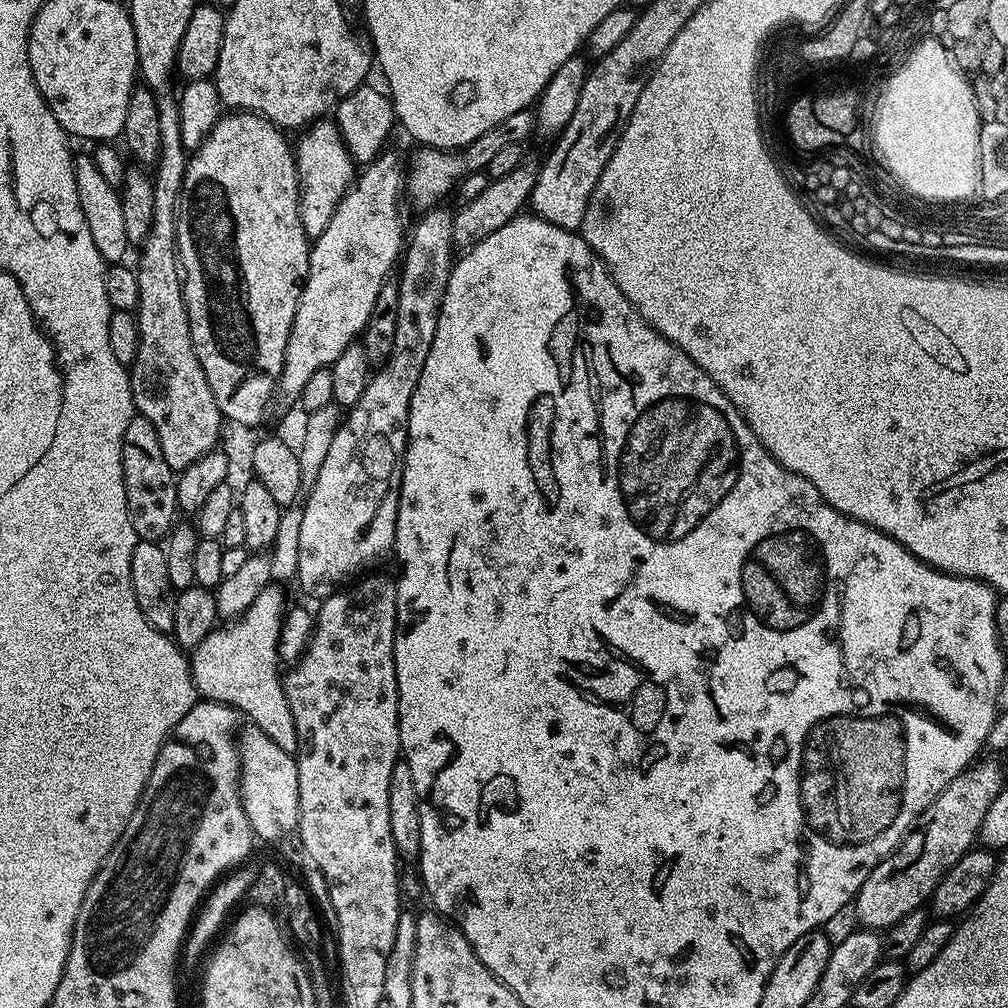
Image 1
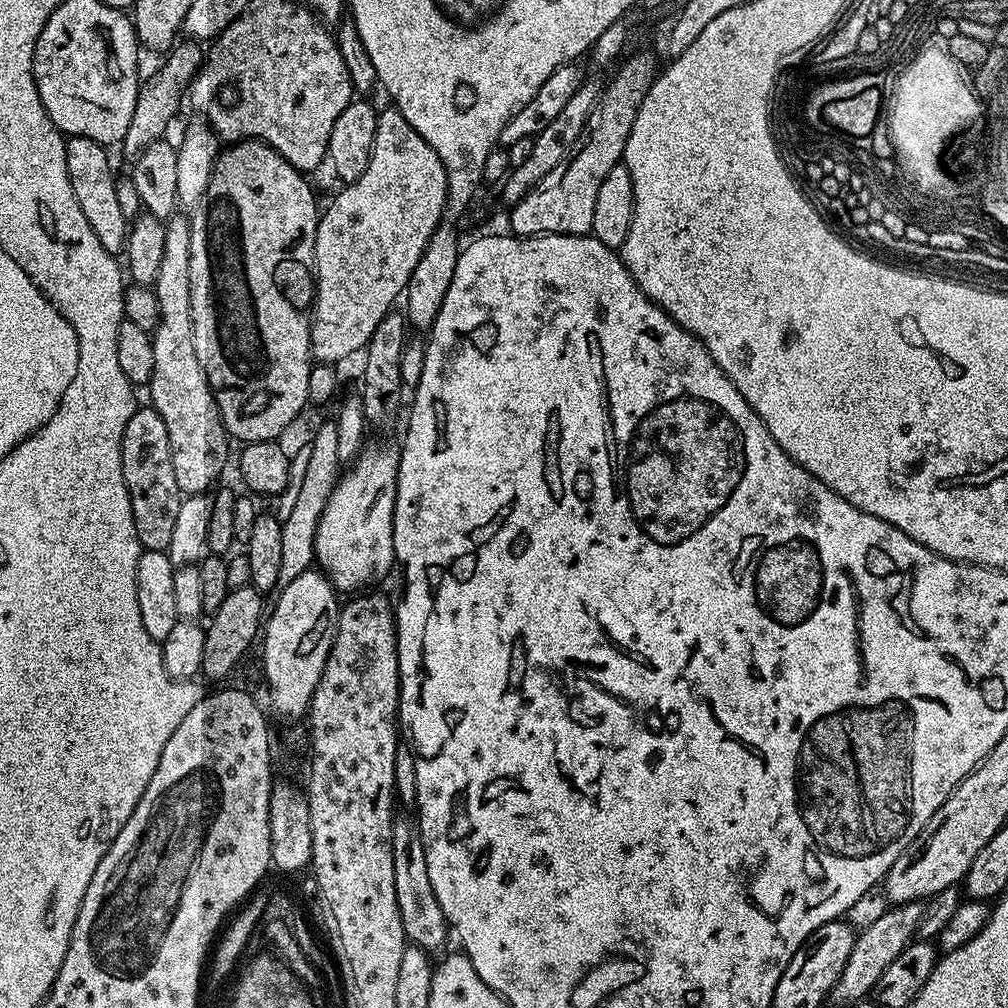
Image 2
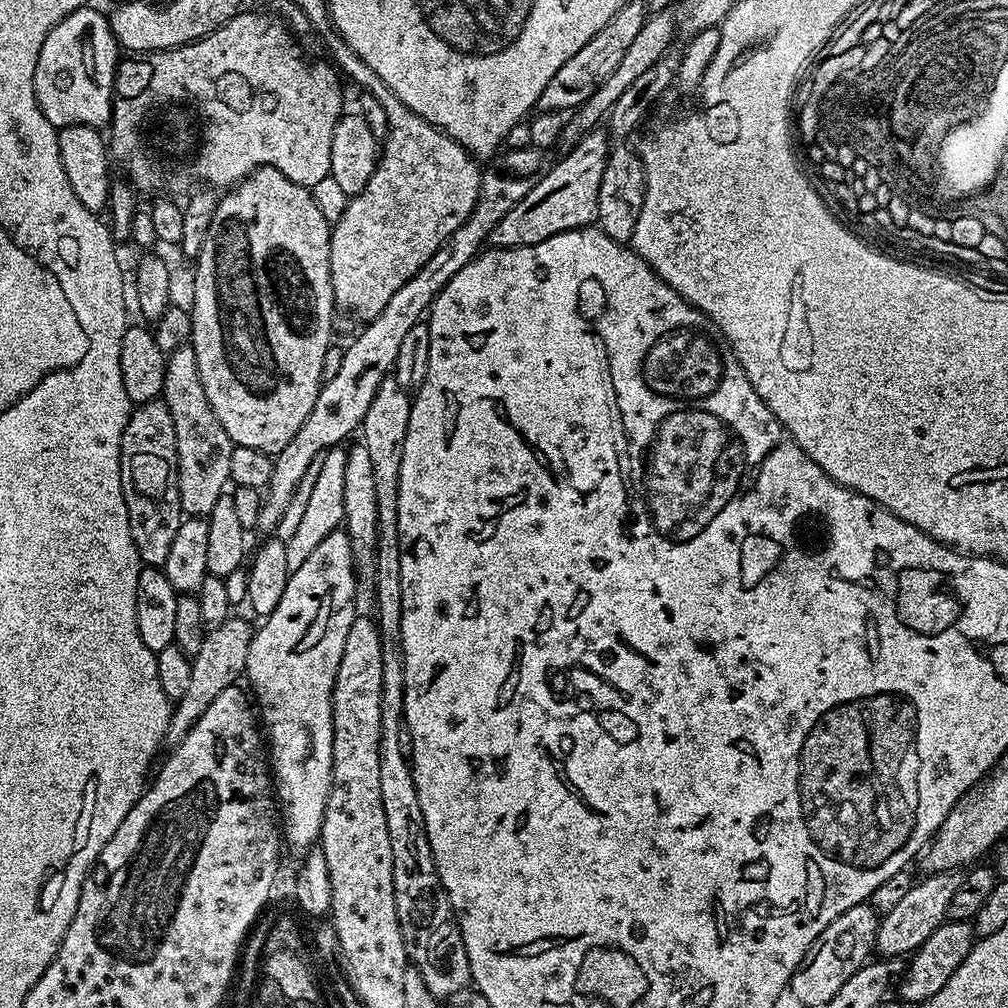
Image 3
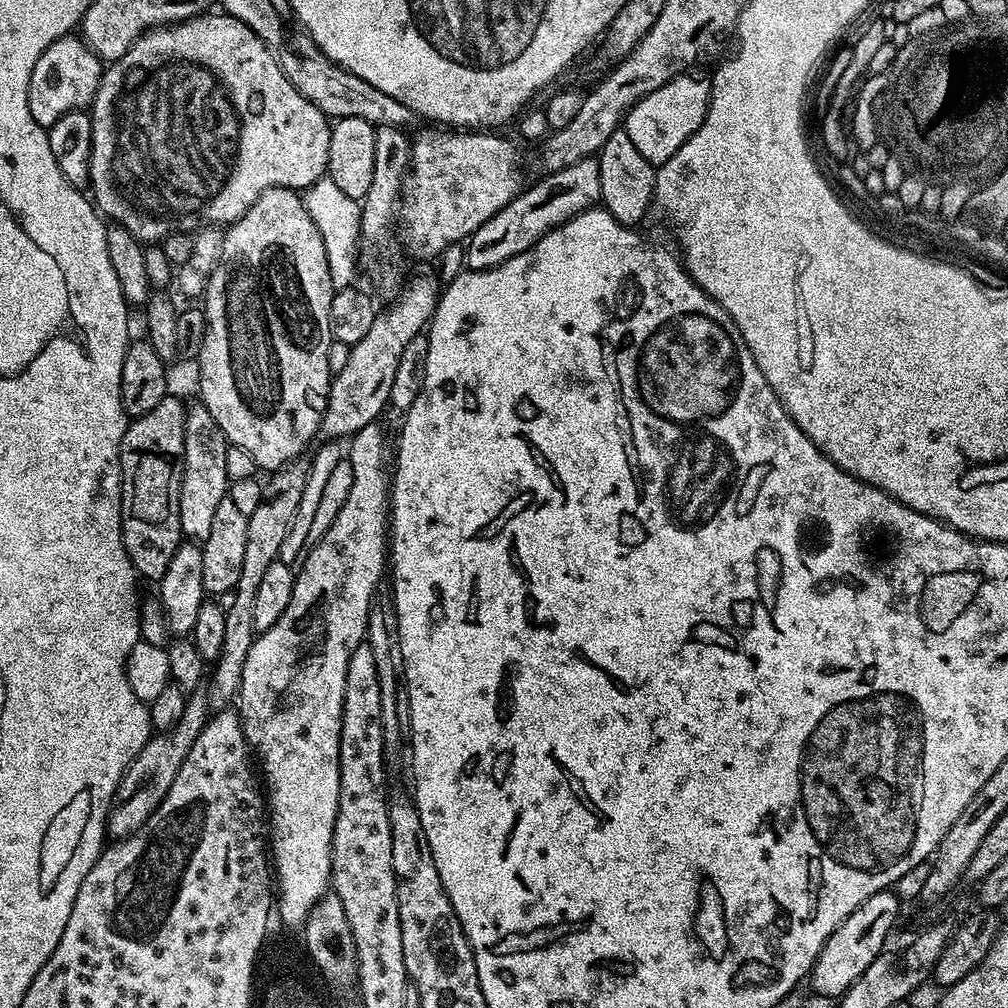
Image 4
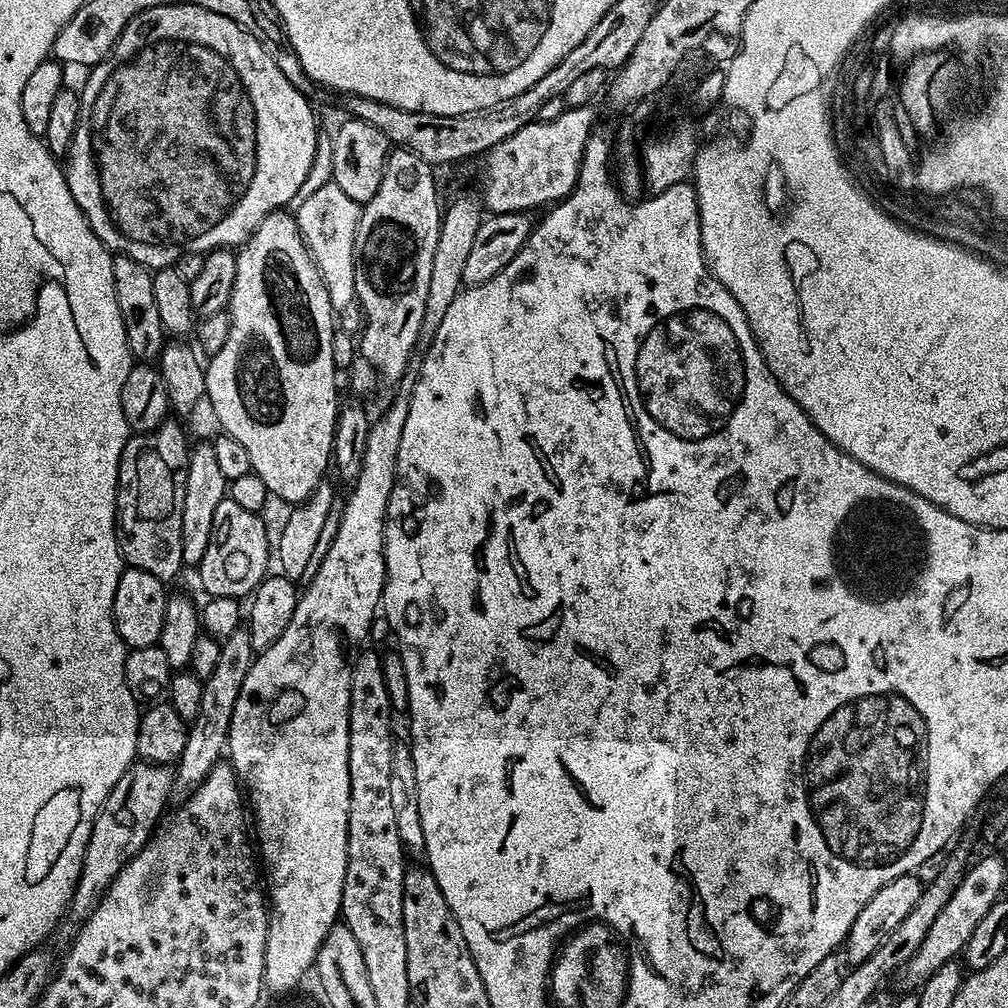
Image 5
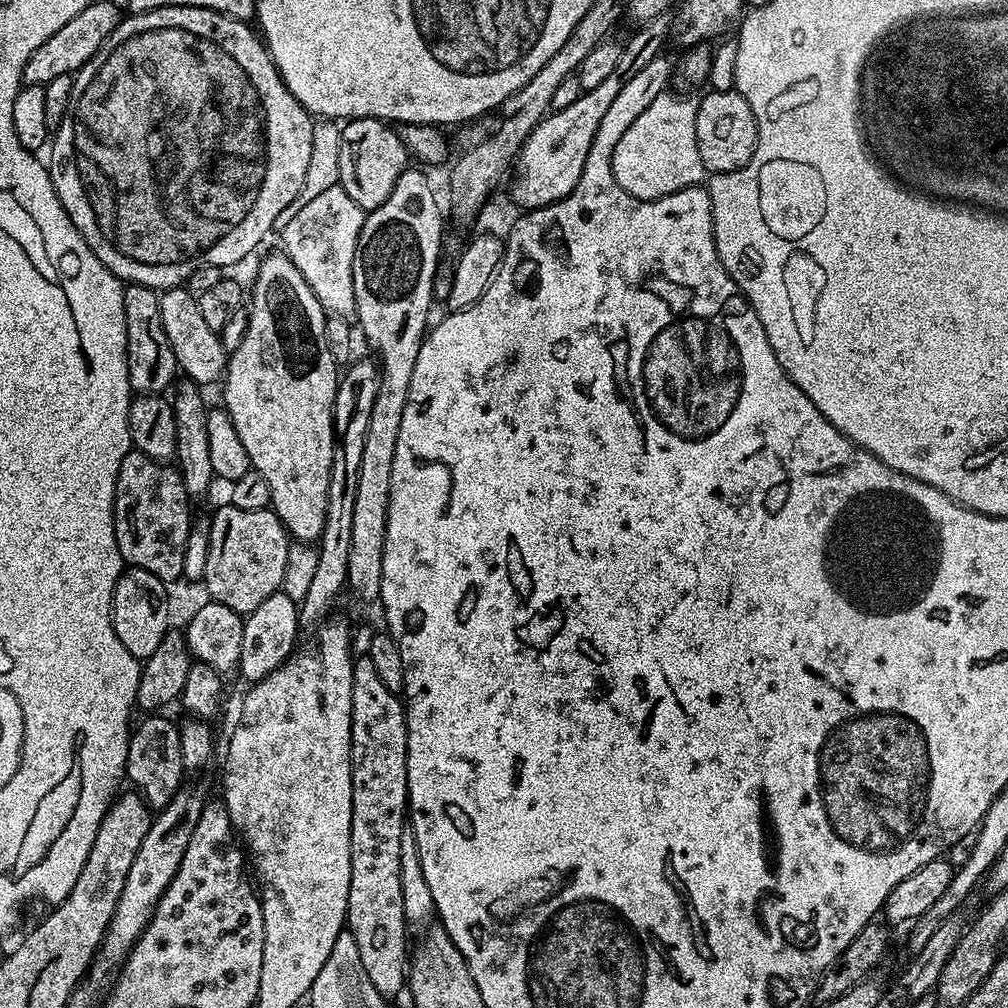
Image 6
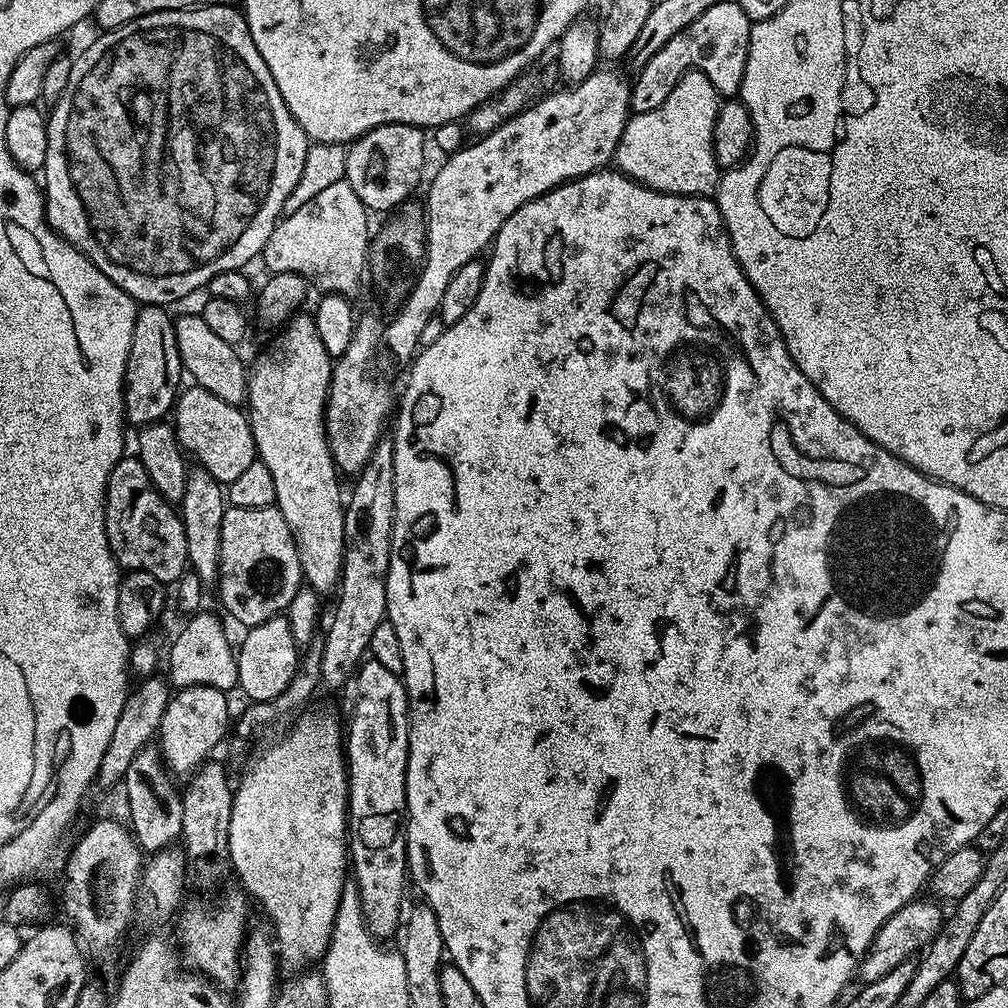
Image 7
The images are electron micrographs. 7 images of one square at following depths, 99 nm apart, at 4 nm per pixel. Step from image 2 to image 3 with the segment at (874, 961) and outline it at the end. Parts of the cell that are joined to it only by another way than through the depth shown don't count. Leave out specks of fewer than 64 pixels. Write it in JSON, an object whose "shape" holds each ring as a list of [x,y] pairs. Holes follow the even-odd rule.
{"shape":[[[947,868],[925,875],[925,880],[917,879],[909,893],[895,904],[894,910],[880,916],[875,951],[884,956],[911,957],[922,946],[922,942],[926,942],[926,938],[930,938],[930,934],[934,934],[934,930],[938,930],[938,926],[948,920],[950,902],[962,886],[964,877],[965,873],[961,869]]]}

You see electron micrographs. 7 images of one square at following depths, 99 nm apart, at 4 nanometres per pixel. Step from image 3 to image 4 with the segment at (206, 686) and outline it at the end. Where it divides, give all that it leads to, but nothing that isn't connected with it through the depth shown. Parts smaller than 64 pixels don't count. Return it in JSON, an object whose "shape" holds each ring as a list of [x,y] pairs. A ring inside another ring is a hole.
{"shape":[[[197,690],[188,696],[186,710],[182,710],[182,718],[174,722],[170,731],[154,734],[146,742],[146,746],[138,750],[134,762],[130,762],[130,766],[125,770],[112,799],[112,807],[108,810],[106,832],[109,837],[131,836],[150,818],[150,814],[154,814],[154,810],[158,810],[170,786],[174,786],[174,778],[178,778],[178,770],[182,770],[182,762],[186,762],[186,754],[190,754],[190,746],[194,746],[198,734],[202,734],[204,725],[209,719],[207,695]]]}

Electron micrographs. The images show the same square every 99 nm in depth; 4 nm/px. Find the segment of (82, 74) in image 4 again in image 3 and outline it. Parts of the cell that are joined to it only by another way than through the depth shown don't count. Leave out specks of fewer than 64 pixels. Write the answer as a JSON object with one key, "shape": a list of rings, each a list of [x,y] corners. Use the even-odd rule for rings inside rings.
{"shape":[[[85,6],[66,14],[66,18],[46,34],[46,42],[42,42],[38,66],[34,70],[34,94],[44,117],[58,130],[66,126],[107,129],[112,122],[112,101],[121,59],[122,49],[112,33],[111,19],[105,13],[103,16],[98,9]]]}

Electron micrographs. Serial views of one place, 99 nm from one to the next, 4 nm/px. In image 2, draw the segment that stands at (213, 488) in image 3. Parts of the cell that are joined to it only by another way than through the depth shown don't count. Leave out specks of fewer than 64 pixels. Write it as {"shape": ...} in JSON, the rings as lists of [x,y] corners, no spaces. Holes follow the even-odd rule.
{"shape":[[[173,214],[165,223],[166,246],[163,247],[162,262],[158,266],[158,278],[154,285],[157,296],[160,320],[152,332],[154,346],[154,370],[150,374],[146,391],[150,399],[150,407],[162,414],[162,422],[166,422],[166,434],[170,438],[170,454],[174,462],[174,478],[178,482],[181,493],[206,492],[212,483],[224,472],[228,464],[229,429],[224,427],[224,417],[220,415],[216,405],[216,393],[208,385],[206,374],[198,362],[198,353],[194,350],[194,322],[192,321],[192,286],[190,278],[190,234],[192,226],[187,215]]]}

